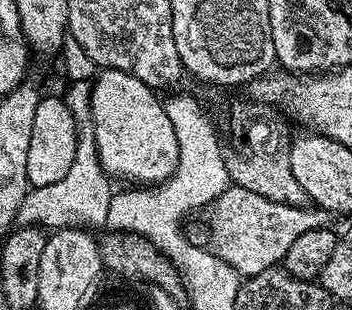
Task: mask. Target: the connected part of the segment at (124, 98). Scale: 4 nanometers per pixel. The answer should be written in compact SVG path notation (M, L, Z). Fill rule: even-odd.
M101 69L99 73L96 83L90 86L90 101L92 119L96 121L96 147L104 173L113 179L125 178L128 182L136 182L128 184L167 182L178 164L178 136L174 136L174 128L166 117L161 95L142 84L142 80L121 70Z

